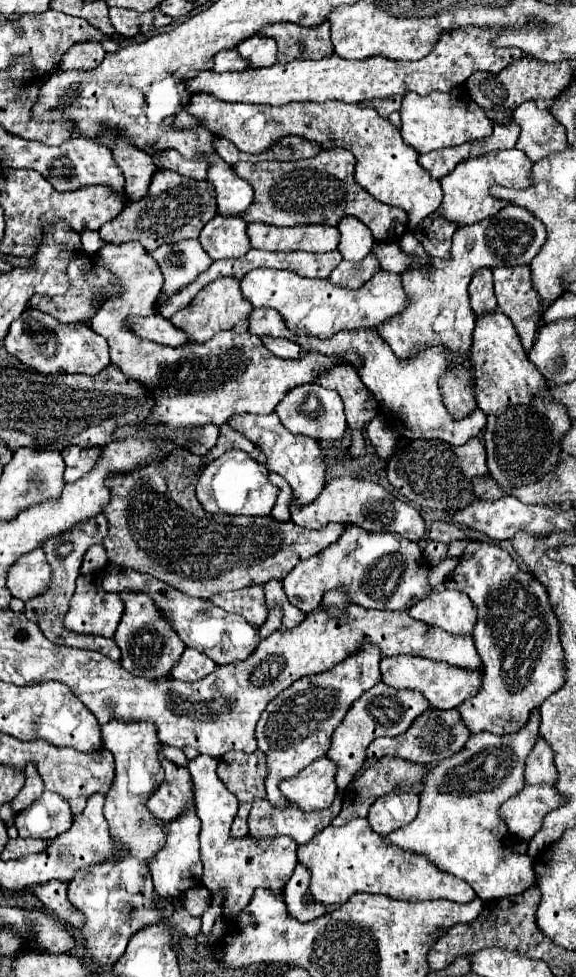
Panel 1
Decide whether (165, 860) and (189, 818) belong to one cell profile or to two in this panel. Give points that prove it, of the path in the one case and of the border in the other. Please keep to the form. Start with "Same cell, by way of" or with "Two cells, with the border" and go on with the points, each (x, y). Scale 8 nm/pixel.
Same cell, by way of (178, 852)

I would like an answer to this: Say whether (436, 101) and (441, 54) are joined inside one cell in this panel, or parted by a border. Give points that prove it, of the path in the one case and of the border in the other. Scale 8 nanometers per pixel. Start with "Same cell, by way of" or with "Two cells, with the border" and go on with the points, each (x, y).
Two cells, with the border (403, 96), (409, 92), (424, 96), (429, 95), (432, 91), (448, 92), (457, 86), (464, 86)

